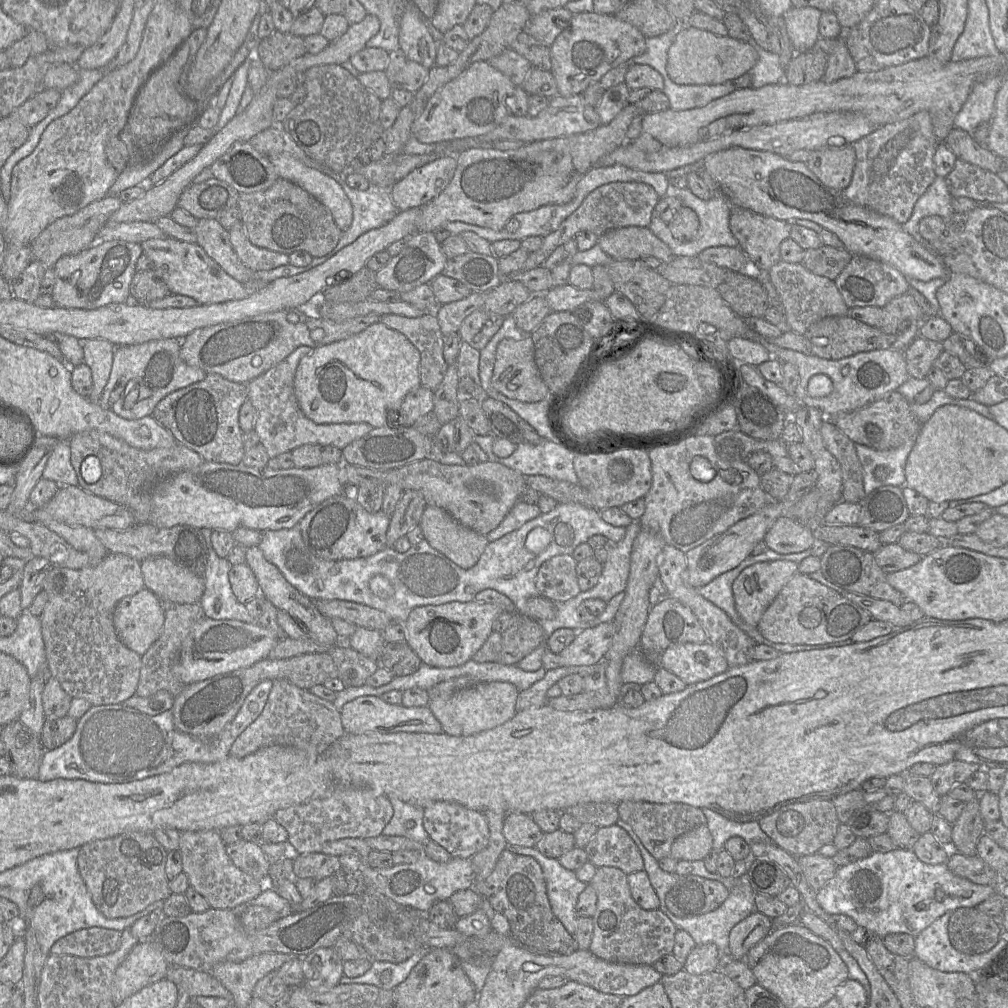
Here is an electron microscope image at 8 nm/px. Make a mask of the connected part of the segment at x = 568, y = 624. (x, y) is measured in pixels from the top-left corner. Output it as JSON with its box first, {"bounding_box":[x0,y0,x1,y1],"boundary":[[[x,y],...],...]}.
{"bounding_box":[538,593,604,639],"boundary":[[[583,593],[577,595],[576,597],[563,602],[563,603],[555,603],[556,607],[556,615],[551,620],[542,620],[538,621],[540,626],[543,628],[545,633],[545,638],[547,639],[553,632],[561,628],[569,628],[576,632],[583,631],[589,628],[593,628],[598,626],[604,622],[599,622],[595,624],[595,622],[585,622],[581,620],[578,616],[577,610],[574,611],[575,605],[583,600]]]}

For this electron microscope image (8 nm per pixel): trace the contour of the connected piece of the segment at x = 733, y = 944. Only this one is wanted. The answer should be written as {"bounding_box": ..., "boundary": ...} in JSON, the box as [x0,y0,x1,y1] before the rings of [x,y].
{"bounding_box":[728,911,772,960],"boundary":[[[754,911],[730,931],[728,951],[734,960],[743,960],[747,952],[772,931],[772,919]]]}

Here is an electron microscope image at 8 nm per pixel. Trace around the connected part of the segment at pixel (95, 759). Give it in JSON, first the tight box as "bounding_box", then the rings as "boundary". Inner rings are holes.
{"bounding_box":[37,680,273,783],"boundary":[[[265,680],[255,686],[245,698],[234,719],[211,740],[201,740],[179,731],[174,725],[173,713],[167,710],[157,716],[145,714],[137,709],[123,704],[92,706],[77,720],[76,731],[62,746],[44,752],[39,767],[37,779],[48,782],[54,779],[81,779],[99,783],[128,783],[151,776],[168,773],[184,763],[201,762],[214,763],[229,756],[230,749],[240,734],[252,724],[262,713],[273,681]],[[257,703],[258,711],[251,713],[250,704]]]}

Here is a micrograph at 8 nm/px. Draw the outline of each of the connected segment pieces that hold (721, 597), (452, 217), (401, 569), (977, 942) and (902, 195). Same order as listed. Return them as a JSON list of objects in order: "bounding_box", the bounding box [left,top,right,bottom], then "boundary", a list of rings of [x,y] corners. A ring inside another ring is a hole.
[{"bounding_box":[698,545,821,645],"boundary":[[[813,545],[811,548],[800,553],[779,554],[767,547],[767,549],[757,556],[749,555],[736,568],[721,574],[706,586],[698,589],[699,594],[722,609],[732,620],[732,622],[750,636],[756,644],[767,645],[757,627],[746,624],[735,608],[732,585],[738,575],[748,566],[760,562],[769,562],[775,560],[792,561],[801,563],[809,556],[821,557],[819,545]]]},{"bounding_box":[416,105,644,233],"boundary":[[[626,105],[609,123],[591,131],[525,143],[514,150],[469,148],[459,152],[456,155],[457,167],[448,186],[420,208],[416,232],[434,233],[451,221],[500,231],[517,213],[571,202],[582,177],[603,156],[627,142],[630,124],[644,114],[640,108]]]},{"bounding_box":[257,499,625,623],"boundary":[[[519,499],[502,522],[486,535],[489,544],[477,564],[467,570],[460,568],[432,548],[425,539],[412,545],[405,553],[397,552],[394,547],[386,547],[365,558],[340,561],[323,560],[308,550],[298,524],[289,529],[262,532],[262,539],[257,547],[265,559],[278,568],[287,582],[309,599],[313,601],[343,600],[362,604],[385,613],[393,620],[393,623],[405,623],[411,611],[417,607],[438,606],[451,602],[471,602],[475,600],[479,592],[486,589],[492,589],[505,595],[513,602],[515,613],[524,614],[524,604],[527,600],[538,597],[536,577],[544,562],[558,555],[572,555],[579,544],[586,543],[594,535],[602,535],[610,544],[616,544],[624,538],[625,533],[624,527],[615,527],[606,523],[600,517],[600,511],[593,507],[585,507],[578,503],[558,503],[552,511],[541,513],[537,504],[527,504]],[[376,577],[384,577],[391,583],[394,593],[390,598],[382,599],[372,593],[369,585],[371,580]]]},{"bounding_box":[948,907,1000,955],"boundary":[[[976,907],[954,910],[948,923],[951,945],[968,955],[989,951],[997,944],[1000,933],[999,919],[979,911]]]},{"bounding_box":[842,110,938,224],"boundary":[[[924,110],[875,129],[853,143],[856,163],[852,180],[842,191],[843,194],[854,204],[904,224],[911,217],[919,197],[936,177],[934,154],[938,144],[930,114]]]}]

